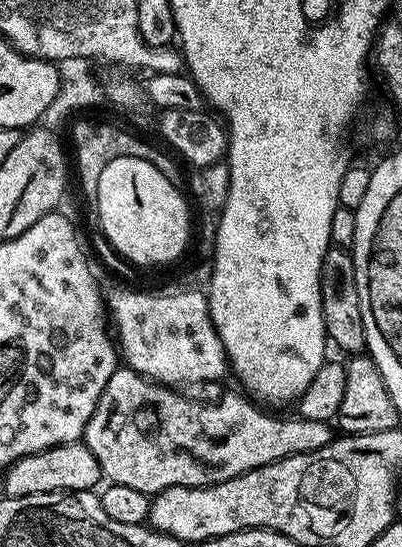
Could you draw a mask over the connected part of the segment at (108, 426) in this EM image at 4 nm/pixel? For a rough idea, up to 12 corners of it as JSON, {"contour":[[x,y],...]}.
{"contour":[[124,365],[83,436],[109,483],[210,487],[335,438]]}

